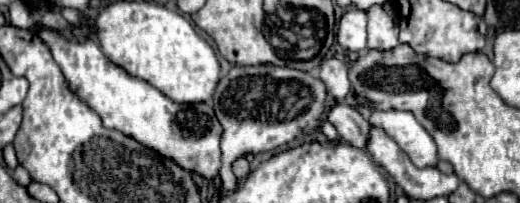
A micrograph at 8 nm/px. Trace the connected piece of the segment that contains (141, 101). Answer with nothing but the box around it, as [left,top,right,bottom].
[39,30,223,180]

